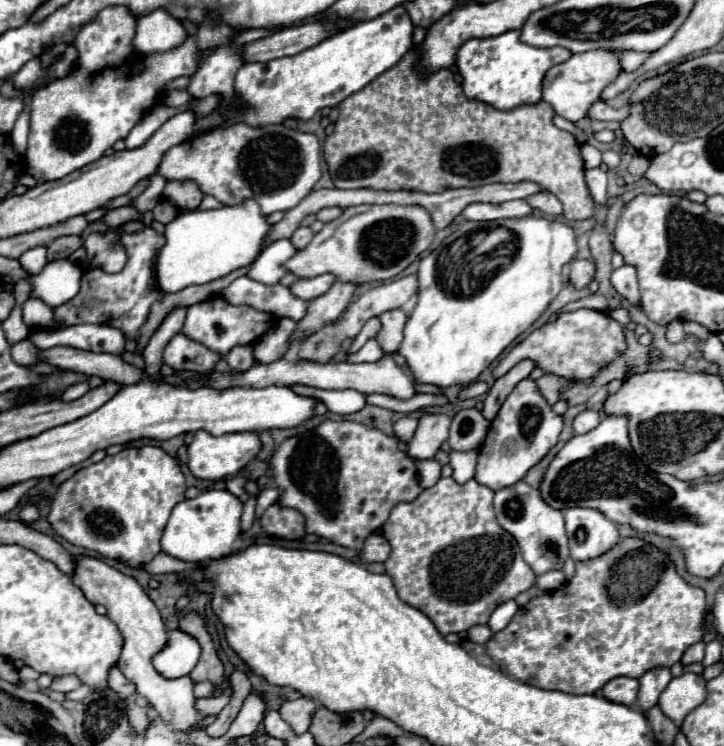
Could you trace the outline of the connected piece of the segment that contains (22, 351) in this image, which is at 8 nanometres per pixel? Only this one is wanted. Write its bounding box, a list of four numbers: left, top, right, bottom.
[10,340,36,366]

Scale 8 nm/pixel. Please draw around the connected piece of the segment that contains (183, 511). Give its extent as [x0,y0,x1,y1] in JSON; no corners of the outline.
[162,490,240,562]

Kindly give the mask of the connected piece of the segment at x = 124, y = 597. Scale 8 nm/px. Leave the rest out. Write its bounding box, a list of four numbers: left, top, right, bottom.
[72,556,200,730]

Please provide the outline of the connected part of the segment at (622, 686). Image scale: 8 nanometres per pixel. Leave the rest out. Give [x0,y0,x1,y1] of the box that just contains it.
[604,678,638,706]

